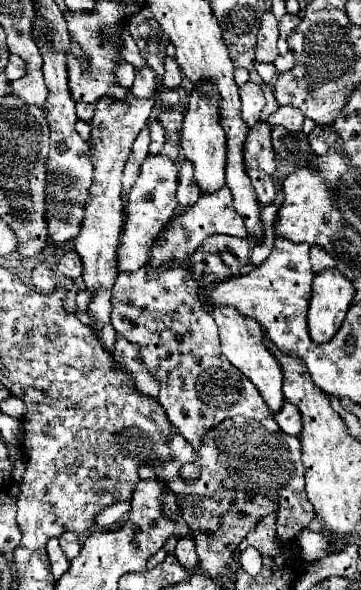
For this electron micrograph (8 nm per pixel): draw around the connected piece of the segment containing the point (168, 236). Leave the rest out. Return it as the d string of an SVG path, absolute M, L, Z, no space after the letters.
M222 187L222 189L214 191L214 193L202 195L192 209L188 209L186 213L180 213L176 217L172 217L172 221L160 233L160 239L156 239L156 247L152 247L152 255L150 255L148 267L156 269L158 265L166 263L168 259L184 259L188 253L192 253L196 247L200 247L200 243L208 235L220 233L222 229L224 229L224 235L248 237L244 221L242 221L242 217L236 213L236 209L232 205L232 195L230 195L228 187Z

